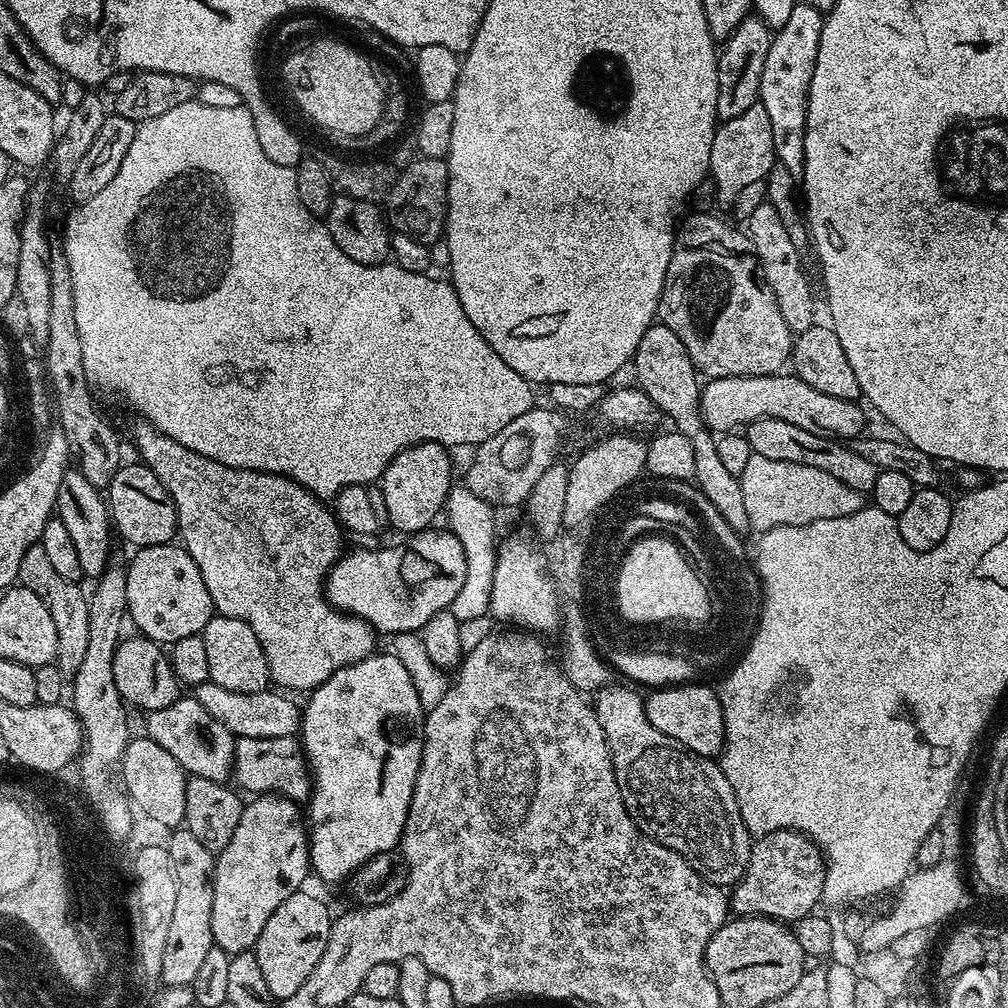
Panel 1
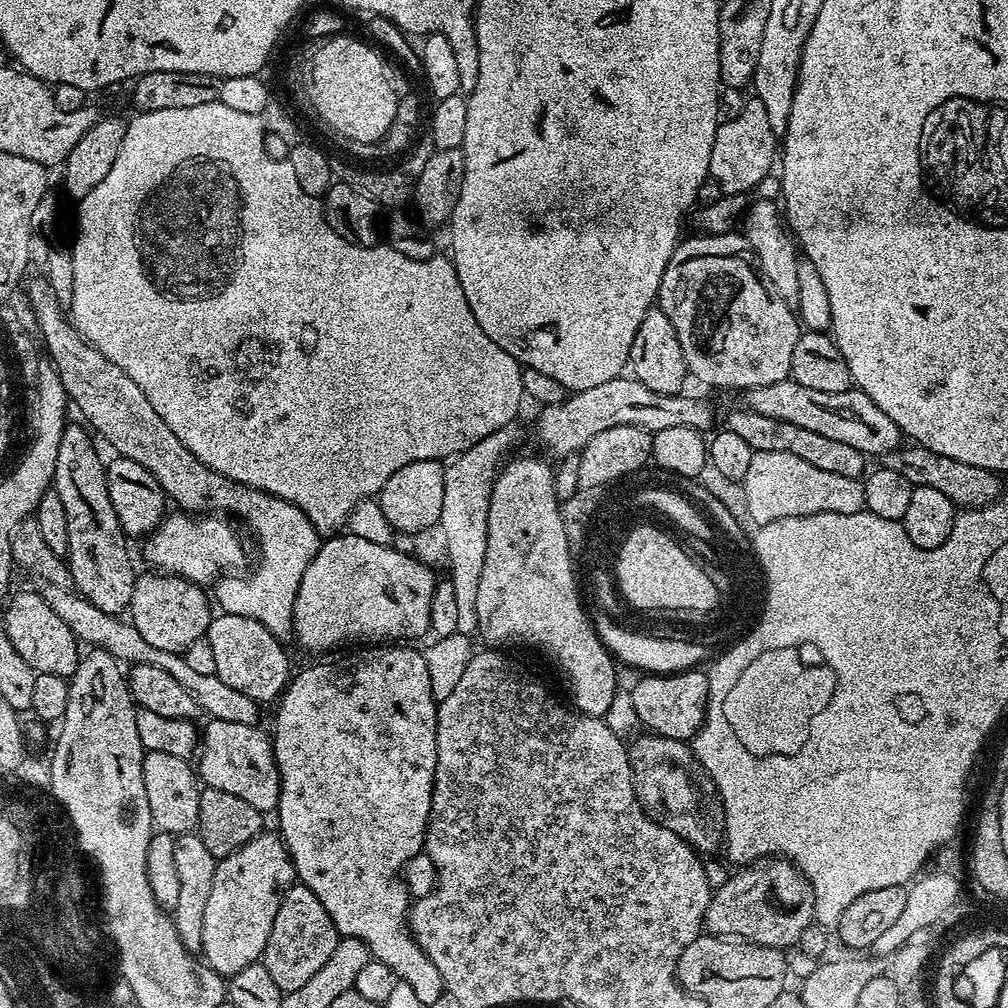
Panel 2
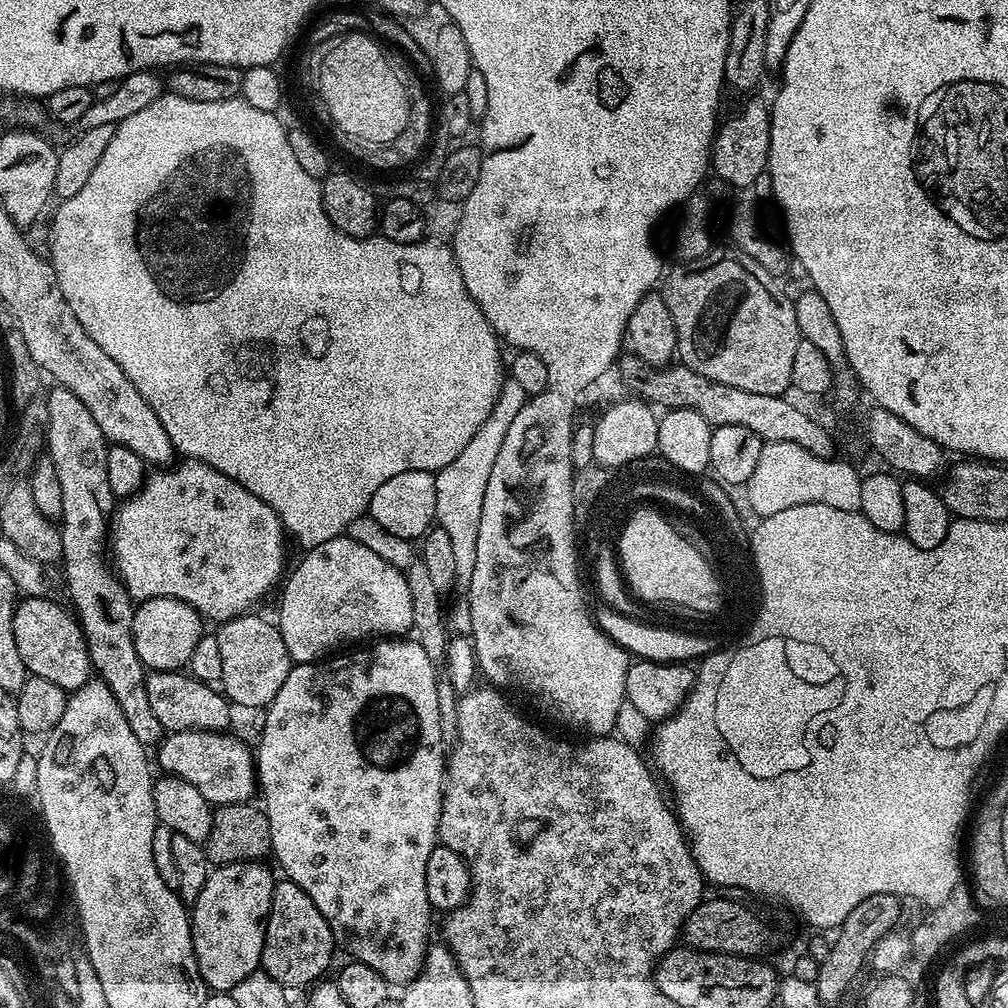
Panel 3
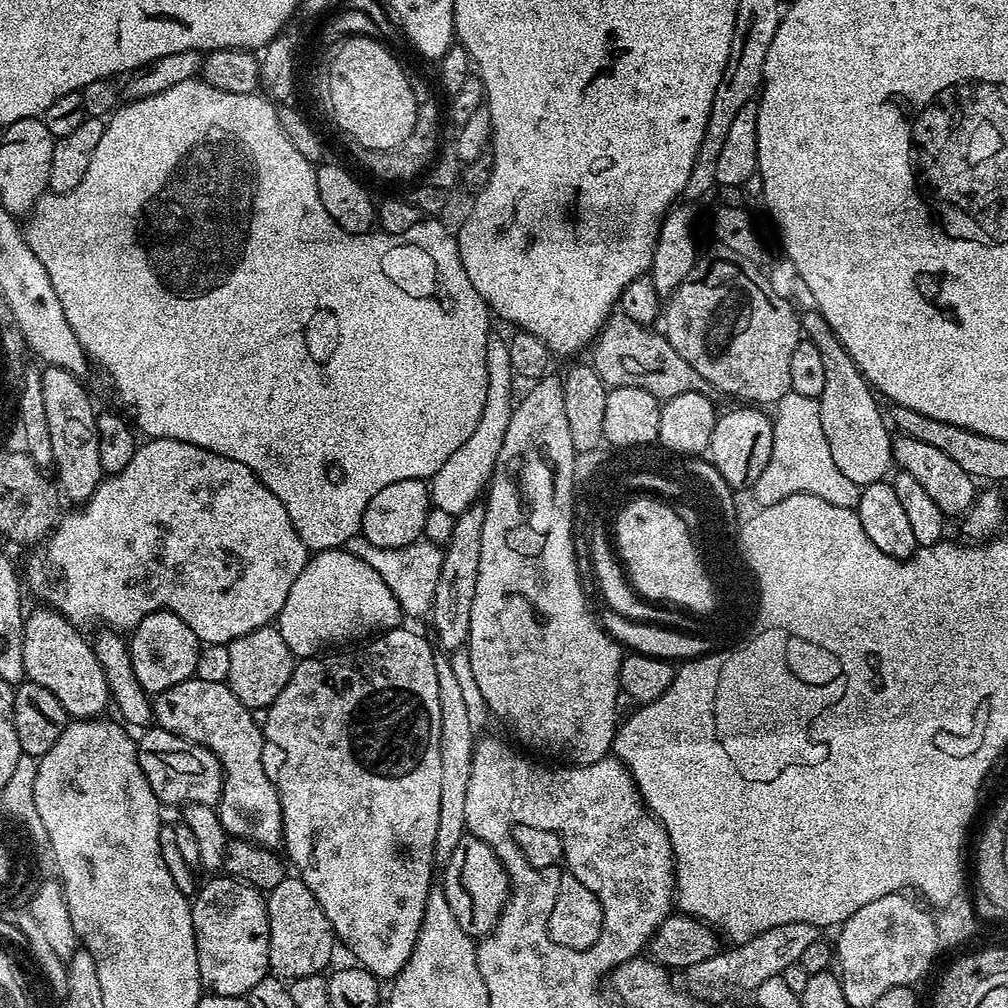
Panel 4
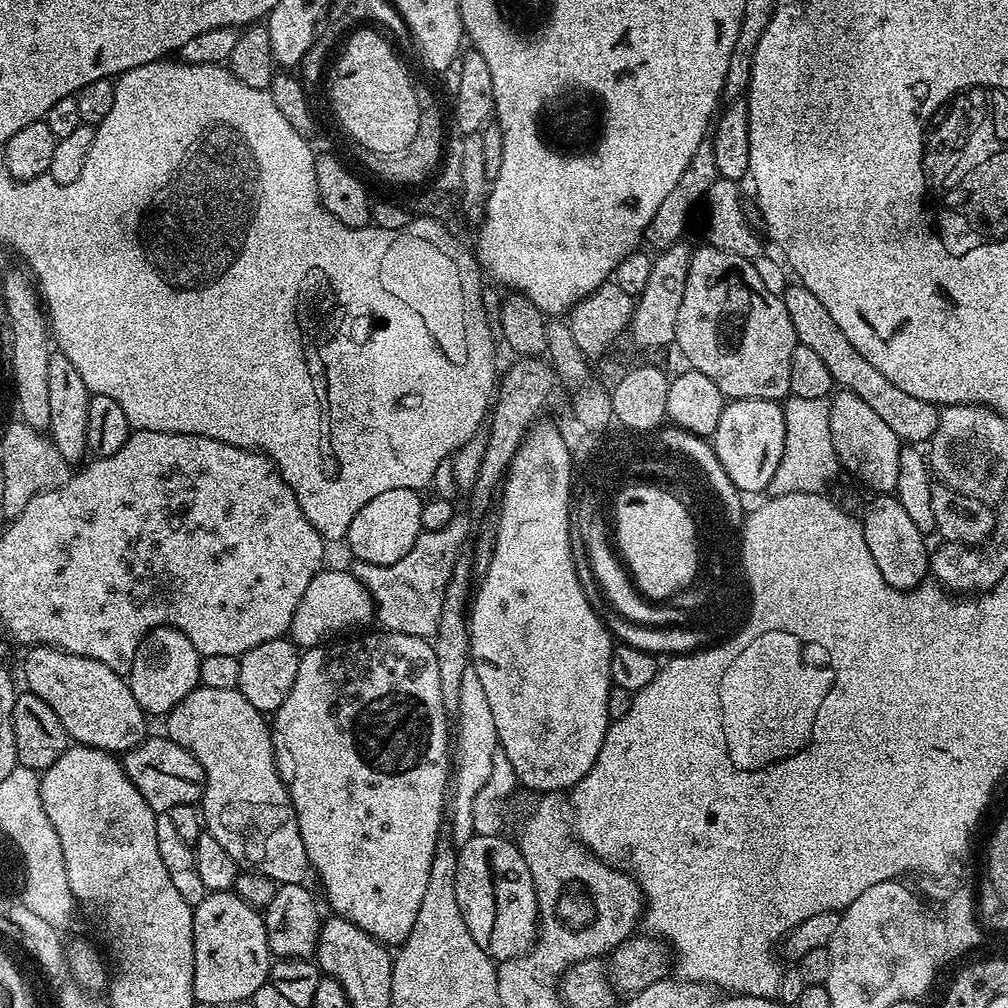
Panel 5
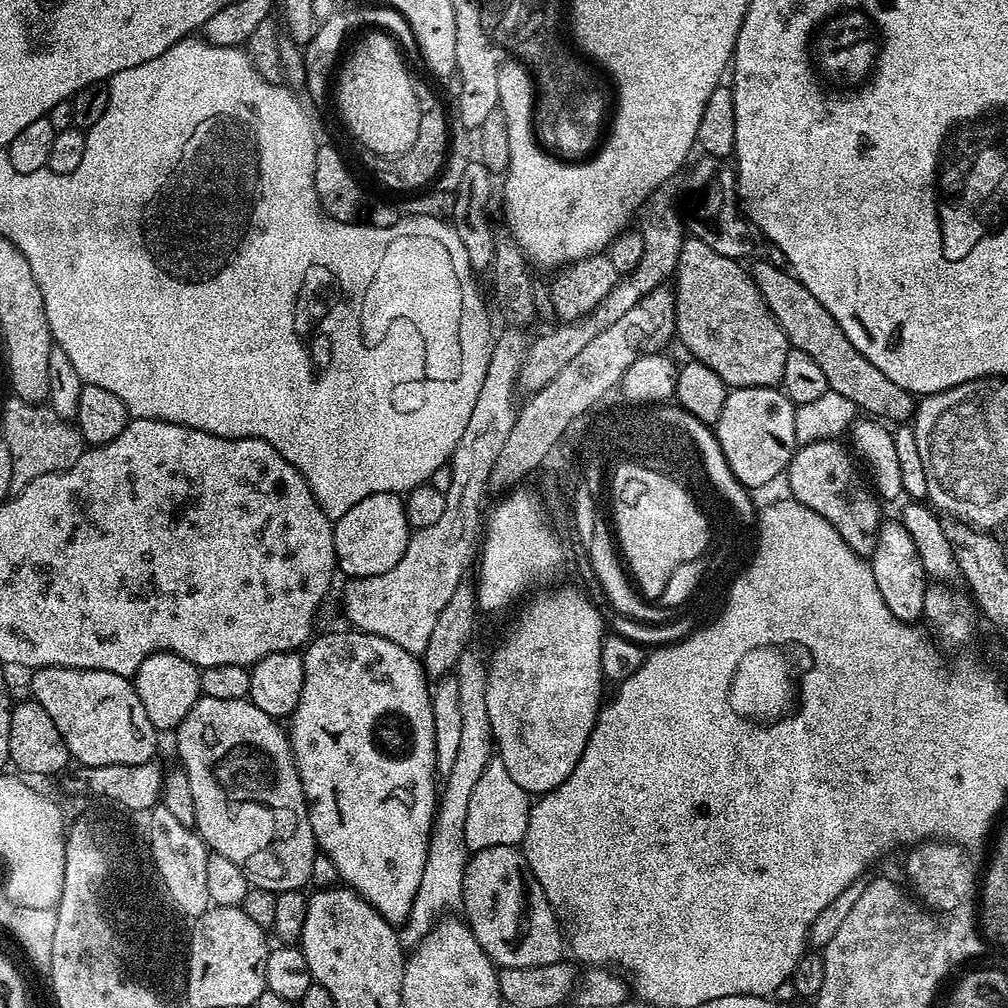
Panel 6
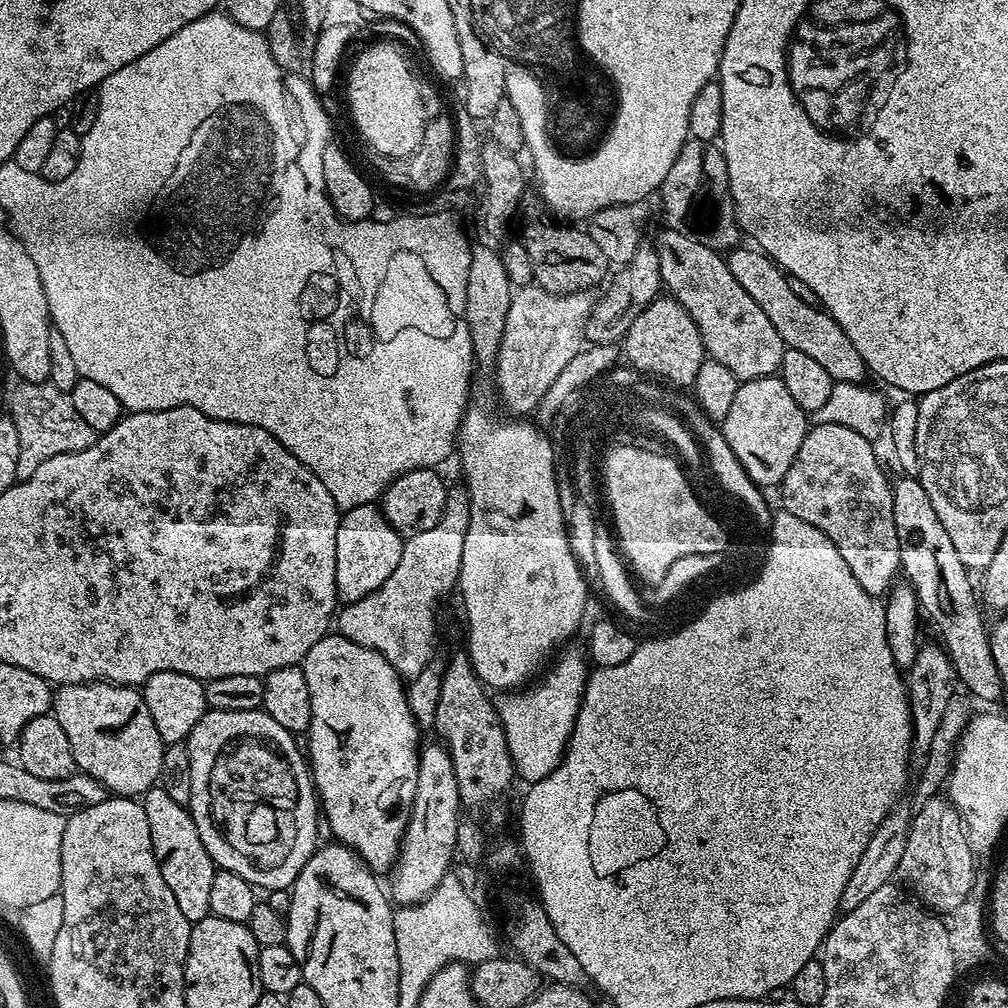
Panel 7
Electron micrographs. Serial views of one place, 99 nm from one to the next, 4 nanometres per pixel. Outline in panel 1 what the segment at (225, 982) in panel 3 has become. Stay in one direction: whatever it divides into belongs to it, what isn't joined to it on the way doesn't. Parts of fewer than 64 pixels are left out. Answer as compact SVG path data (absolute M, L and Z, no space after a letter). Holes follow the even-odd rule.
M260 794L249 799L244 806L242 818L234 830L234 838L216 856L216 873L214 874L214 914L210 918L212 942L224 954L235 954L255 949L258 934L262 926L270 919L270 914L290 898L290 894L305 887L304 879L310 876L308 845L310 837L306 827L306 816L297 801L279 794Z

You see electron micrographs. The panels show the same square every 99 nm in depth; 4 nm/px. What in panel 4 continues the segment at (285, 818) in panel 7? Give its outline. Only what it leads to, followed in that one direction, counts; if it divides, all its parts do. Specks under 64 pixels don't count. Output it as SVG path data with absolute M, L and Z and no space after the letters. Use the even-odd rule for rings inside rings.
M198 679L183 680L178 682L178 686L170 686L170 690L162 690L161 692L155 693L154 699L152 700L152 715L154 717L155 723L159 727L164 728L170 734L178 734L178 738L186 738L190 742L194 742L198 746L206 746L212 751L218 758L218 762L224 770L224 789L220 795L220 802L218 805L218 815L225 832L228 833L229 837L249 840L252 844L259 844L261 848L268 848L271 850L276 850L281 847L283 832L281 830L281 814L280 814L280 804L277 802L276 787L270 782L270 778L266 774L266 770L262 766L262 746L264 745L264 733L262 731L261 725L258 720L255 720L253 709L247 708L245 704L239 700L232 689L228 687L225 682L202 682Z

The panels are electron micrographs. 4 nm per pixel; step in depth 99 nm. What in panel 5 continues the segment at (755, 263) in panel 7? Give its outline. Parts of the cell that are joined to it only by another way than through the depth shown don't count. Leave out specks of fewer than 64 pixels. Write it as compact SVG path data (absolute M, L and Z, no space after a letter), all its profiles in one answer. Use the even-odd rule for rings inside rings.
M792 282L792 285L782 292L782 299L786 306L786 314L790 314L790 322L794 322L797 341L810 346L810 350L814 350L814 354L822 358L822 363L826 365L826 370L830 370L833 381L843 391L862 398L862 402L866 402L905 445L927 445L938 430L940 408L930 402L922 402L922 398L906 394L906 390L894 386L894 382L890 382L886 374L870 366L870 362L866 362L866 358L862 358L862 354L858 354L858 350L850 346L846 334L842 334L842 329L838 327L838 322L830 318L830 310L826 310L826 306L822 306L822 302L818 302L818 298L814 298L814 294L810 294L810 290L803 284Z

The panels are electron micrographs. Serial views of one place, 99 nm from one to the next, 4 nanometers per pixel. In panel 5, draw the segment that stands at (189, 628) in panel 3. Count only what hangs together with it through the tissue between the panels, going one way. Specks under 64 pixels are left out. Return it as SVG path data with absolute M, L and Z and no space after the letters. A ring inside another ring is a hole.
M156 628L148 632L138 646L138 654L134 654L134 666L126 677L134 702L138 702L140 709L149 717L167 717L168 712L186 698L186 694L201 687L201 659L200 652L194 650L194 642L190 642L190 638L177 628Z

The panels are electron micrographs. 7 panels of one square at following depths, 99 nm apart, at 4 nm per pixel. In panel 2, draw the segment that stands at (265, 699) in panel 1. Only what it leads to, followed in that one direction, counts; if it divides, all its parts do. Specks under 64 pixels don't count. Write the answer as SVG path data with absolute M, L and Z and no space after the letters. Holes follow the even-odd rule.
M44 584L39 589L39 593L46 602L46 606L50 606L50 610L54 610L54 614L58 614L58 618L62 618L66 626L70 626L70 630L76 635L81 645L88 644L84 646L106 650L124 666L142 664L158 666L158 670L166 670L166 674L170 674L170 678L174 678L174 682L178 682L178 686L182 686L182 690L187 690L190 698L194 698L197 709L201 713L205 712L205 717L222 722L242 722L255 725L261 723L261 705L257 700L246 698L246 694L226 686L226 682L222 682L222 678L218 678L216 674L198 674L187 664L186 658L181 653L158 650L158 646L150 646L150 642L146 642L146 638L142 638L142 634L138 634L136 627L127 619L111 612L98 610L98 606L94 606L79 592L62 586Z

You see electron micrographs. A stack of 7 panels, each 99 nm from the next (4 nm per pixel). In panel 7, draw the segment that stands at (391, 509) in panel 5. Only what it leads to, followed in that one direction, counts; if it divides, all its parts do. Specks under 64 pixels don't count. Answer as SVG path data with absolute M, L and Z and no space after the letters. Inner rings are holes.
M375 503L363 504L362 506L354 506L347 509L341 515L340 525L338 526L338 558L336 559L337 597L344 604L353 604L358 602L358 598L366 598L366 594L378 590L378 586L382 586L382 582L386 582L386 578L390 578L390 574L394 574L394 569L402 558L404 541L405 537L401 536L398 530L394 530L394 526L390 526L390 522L385 518L383 511Z

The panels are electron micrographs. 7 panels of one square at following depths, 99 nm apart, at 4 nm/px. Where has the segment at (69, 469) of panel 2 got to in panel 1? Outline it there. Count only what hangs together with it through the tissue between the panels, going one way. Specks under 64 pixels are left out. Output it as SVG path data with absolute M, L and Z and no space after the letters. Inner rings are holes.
M78 470L65 472L62 486L58 486L55 515L66 526L66 534L70 534L70 542L74 542L74 550L78 553L78 562L82 565L84 576L99 578L108 568L114 541L112 517L108 515L108 505L101 489L90 486L86 478Z

